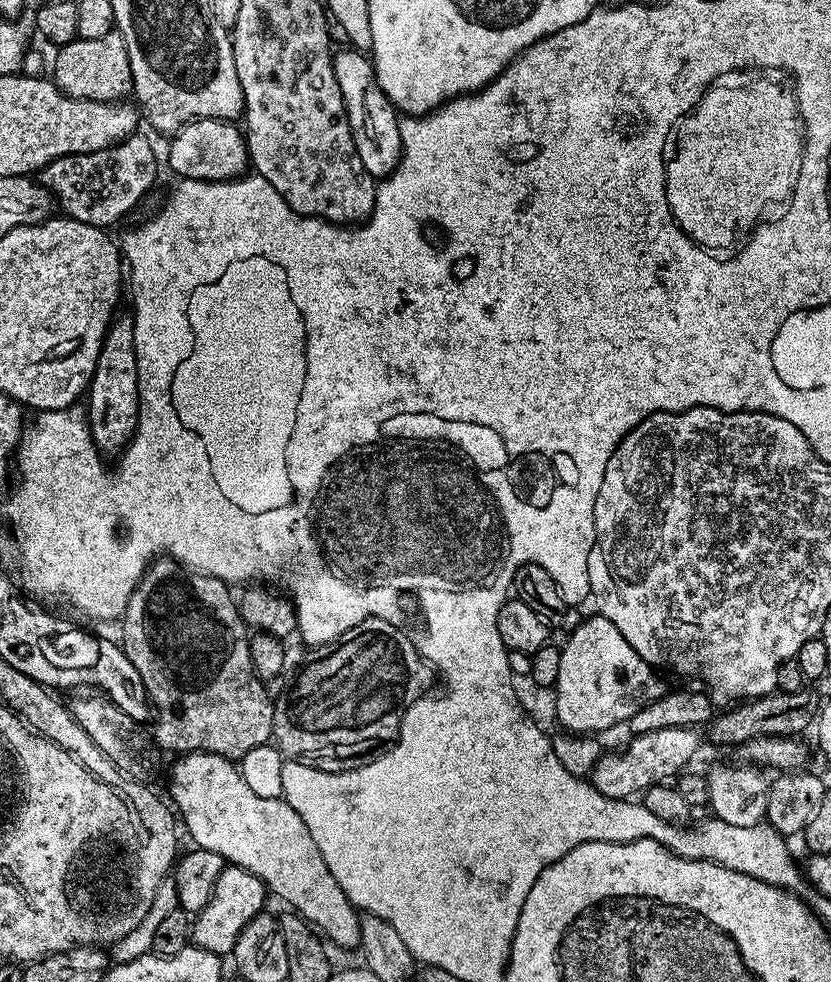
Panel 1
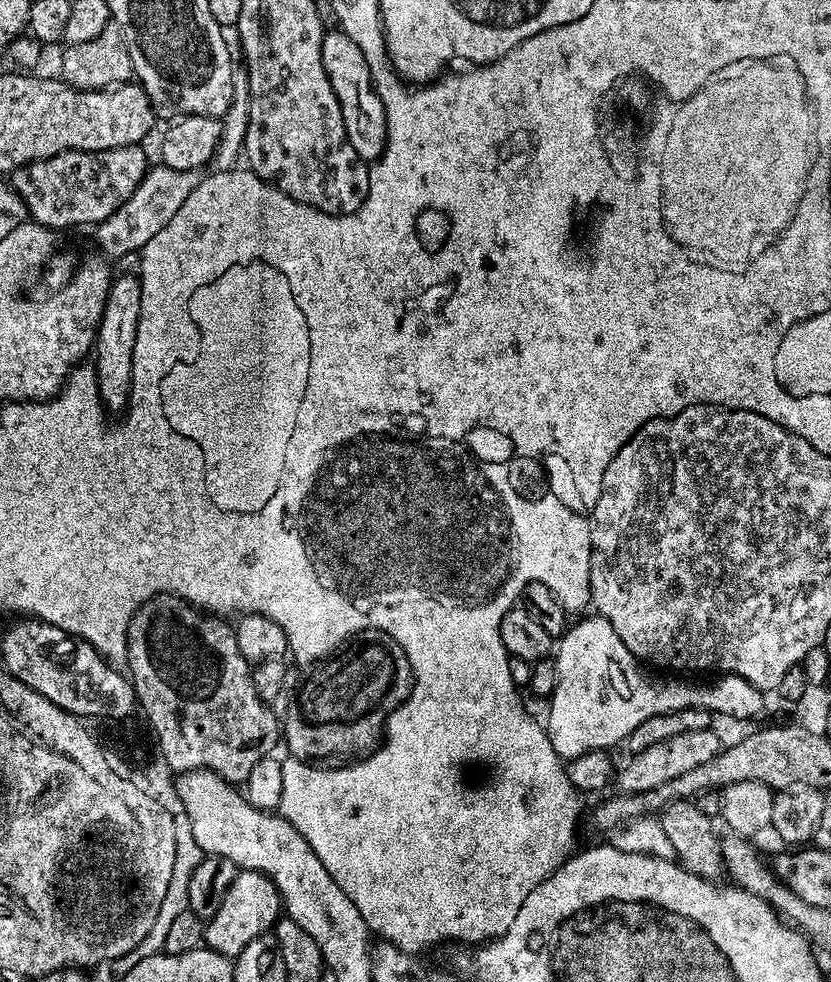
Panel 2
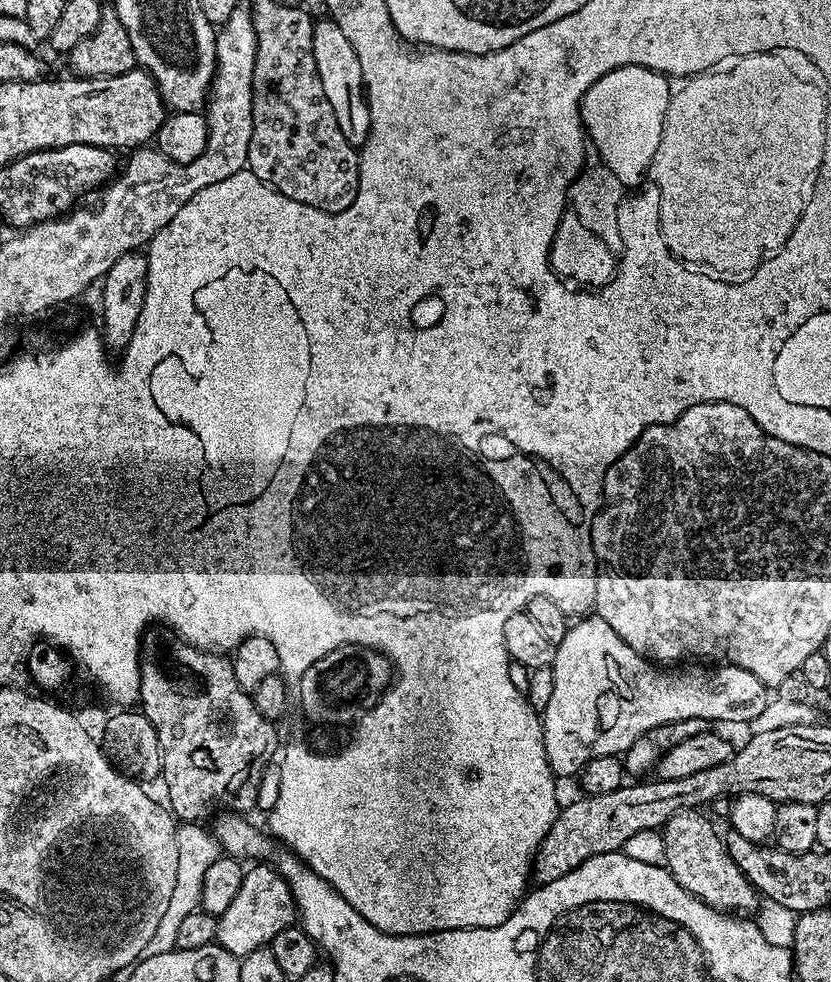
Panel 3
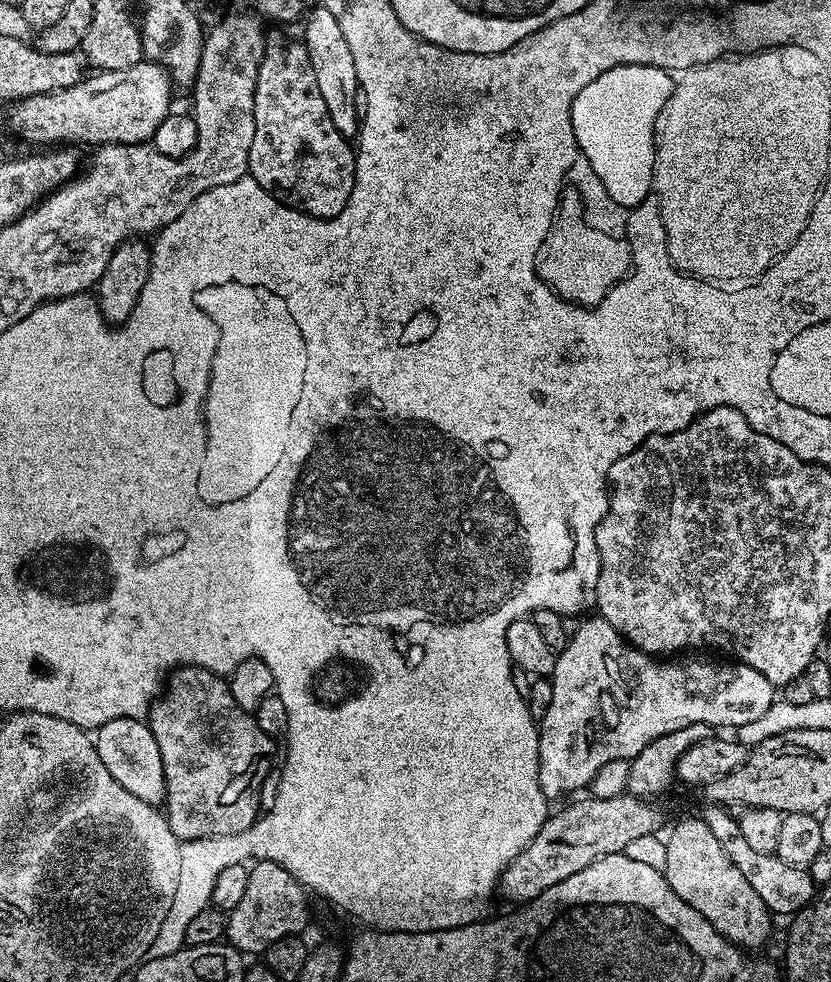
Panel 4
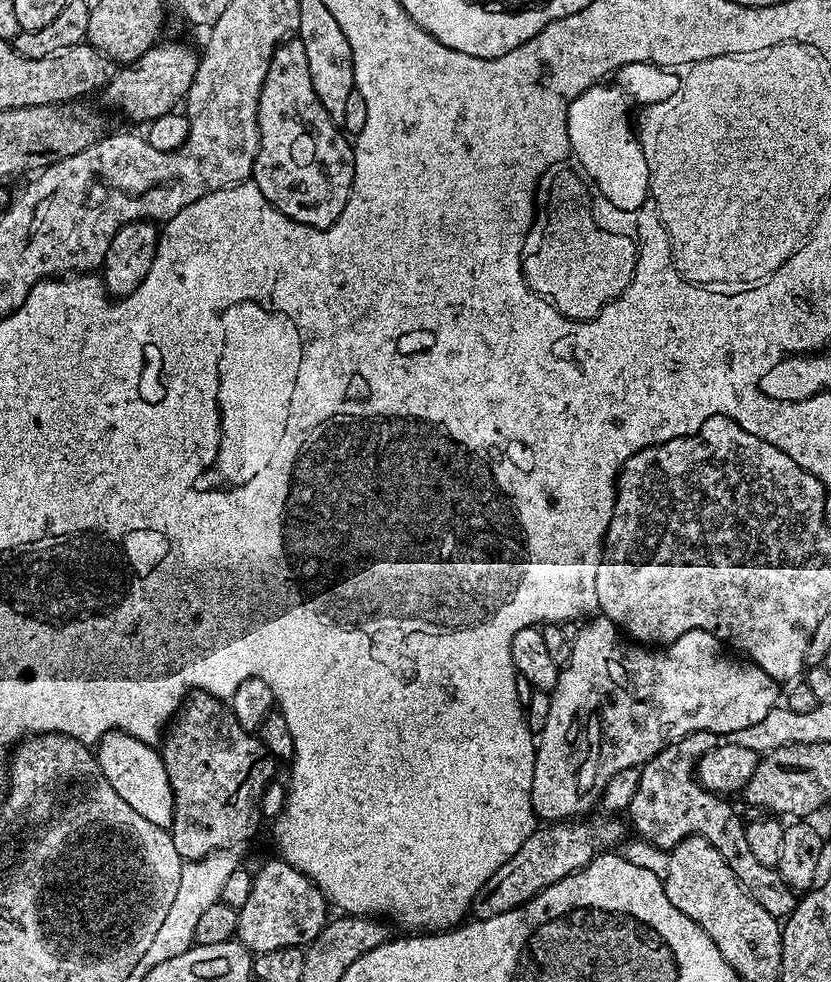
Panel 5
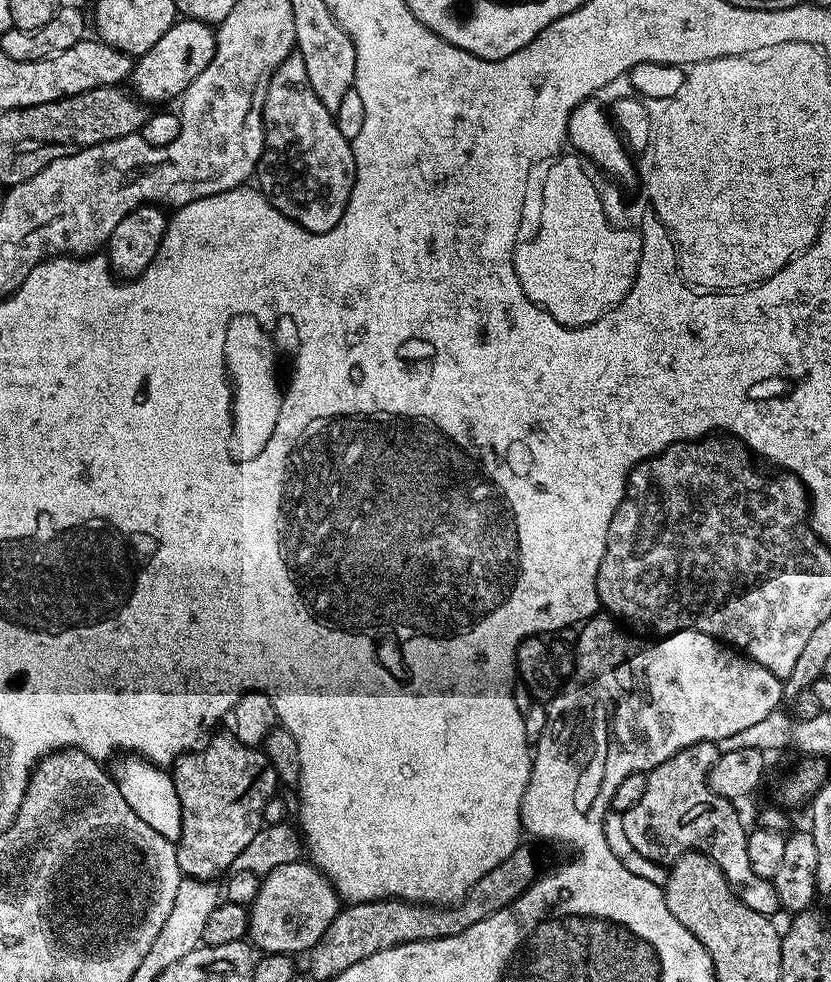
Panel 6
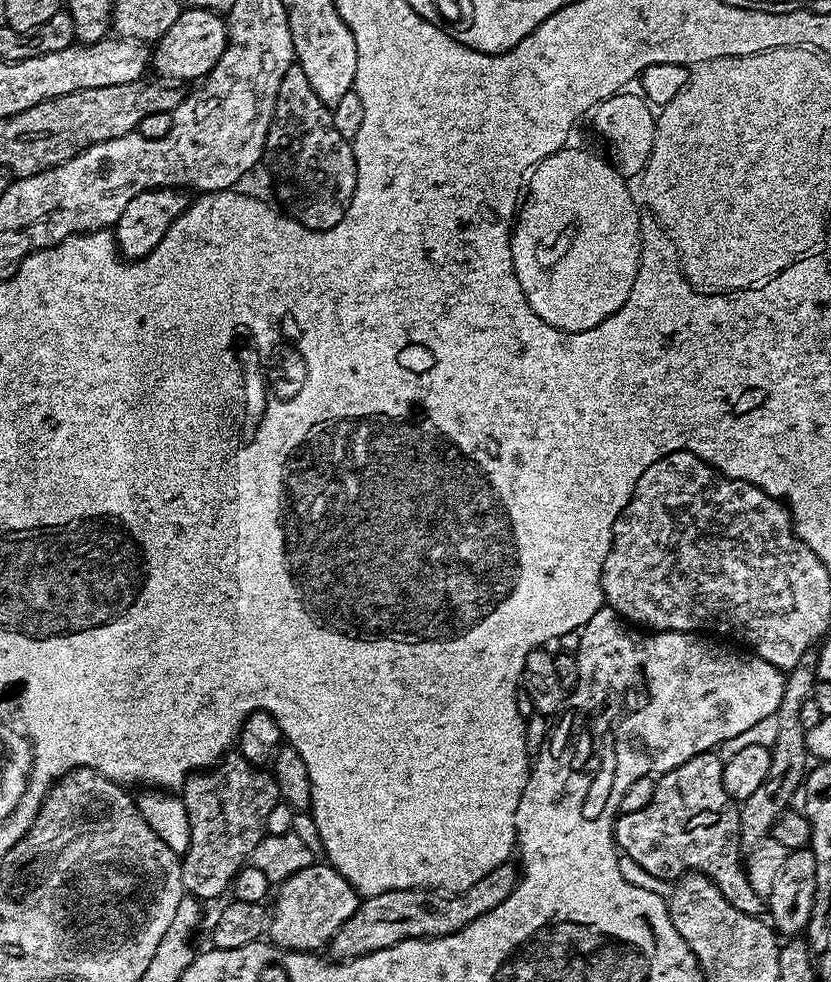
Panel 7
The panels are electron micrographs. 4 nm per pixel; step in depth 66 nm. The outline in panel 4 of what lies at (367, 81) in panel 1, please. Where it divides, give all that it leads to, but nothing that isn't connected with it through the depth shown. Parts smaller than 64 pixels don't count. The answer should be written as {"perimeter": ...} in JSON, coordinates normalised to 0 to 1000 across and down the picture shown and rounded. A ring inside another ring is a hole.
{"perimeter":[[[380,6],[375,13],[365,21],[363,40],[373,55],[373,67],[378,67],[378,79],[383,79],[383,93],[392,103],[392,112],[397,112],[397,120],[402,128],[413,138],[427,140],[433,133],[436,119],[427,107],[427,96],[433,92],[433,76],[426,67],[426,55],[421,55],[421,47],[407,22],[397,10]]]}

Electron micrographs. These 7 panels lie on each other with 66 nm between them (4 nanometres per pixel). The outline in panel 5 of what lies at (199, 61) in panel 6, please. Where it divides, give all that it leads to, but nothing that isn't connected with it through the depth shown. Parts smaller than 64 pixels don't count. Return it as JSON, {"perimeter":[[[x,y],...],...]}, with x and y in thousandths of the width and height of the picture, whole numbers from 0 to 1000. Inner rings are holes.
{"perimeter":[[[202,45],[199,49],[185,47],[153,67],[146,68],[135,82],[123,91],[123,99],[135,110],[144,110],[144,114],[154,122],[170,128],[195,120],[195,116],[208,113],[212,106],[225,99],[233,75],[241,62],[237,50],[226,45]]]}

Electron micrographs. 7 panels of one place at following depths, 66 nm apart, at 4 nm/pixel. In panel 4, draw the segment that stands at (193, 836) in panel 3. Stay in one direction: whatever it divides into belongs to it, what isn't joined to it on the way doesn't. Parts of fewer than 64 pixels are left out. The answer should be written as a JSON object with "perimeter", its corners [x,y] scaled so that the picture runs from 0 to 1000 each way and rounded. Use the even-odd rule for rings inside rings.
{"perimeter":[[[314,829],[309,831],[296,847],[223,855],[218,858],[219,887],[214,890],[214,907],[209,910],[209,919],[205,919],[205,927],[200,931],[200,936],[195,938],[195,944],[190,947],[190,955],[185,955],[185,959],[181,959],[177,977],[200,976],[223,964],[224,946],[229,943],[229,938],[237,934],[242,927],[254,922],[258,898],[262,898],[267,886],[272,886],[272,882],[318,875],[320,848],[324,843],[324,832]]]}

